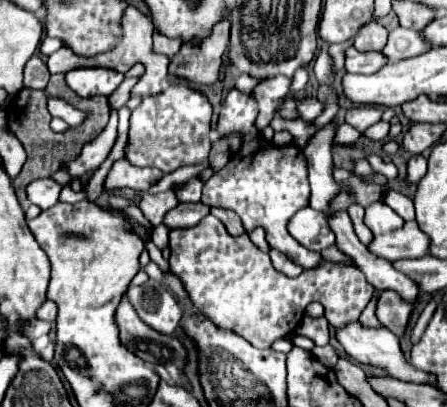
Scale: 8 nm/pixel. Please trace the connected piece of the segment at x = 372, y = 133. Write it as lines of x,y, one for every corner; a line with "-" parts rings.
378,122
378,124
370,126
364,134
370,140
384,140
384,138
388,138
388,132
390,132
390,124
388,122

